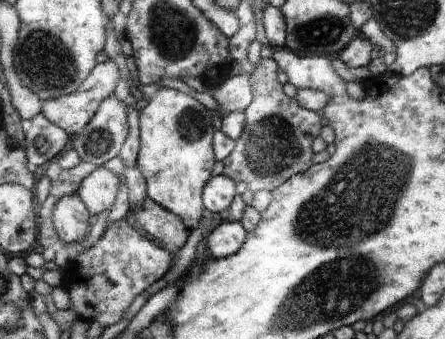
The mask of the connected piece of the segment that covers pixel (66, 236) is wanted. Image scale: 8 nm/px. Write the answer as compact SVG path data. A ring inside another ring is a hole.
M78 192L64 196L56 204L55 229L58 231L59 239L66 243L84 239L86 233L91 230L90 221L93 219Z

